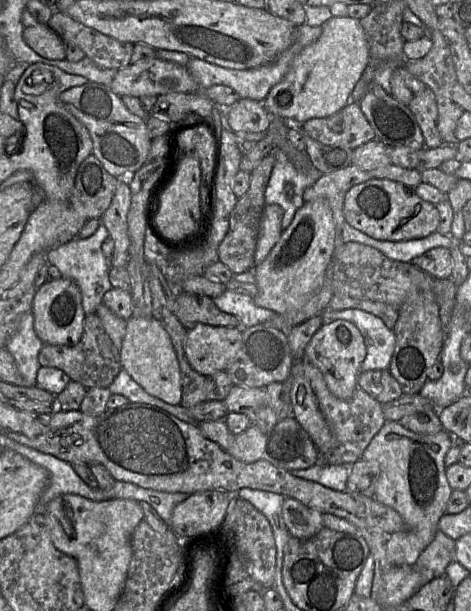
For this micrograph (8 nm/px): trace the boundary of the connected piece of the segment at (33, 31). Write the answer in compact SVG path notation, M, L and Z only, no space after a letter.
M37 23L23 29L23 39L41 57L51 60L66 58L65 43L47 24Z

